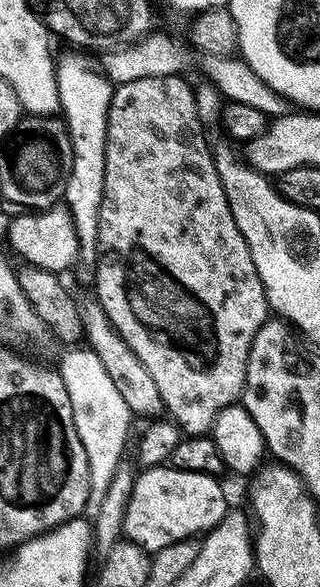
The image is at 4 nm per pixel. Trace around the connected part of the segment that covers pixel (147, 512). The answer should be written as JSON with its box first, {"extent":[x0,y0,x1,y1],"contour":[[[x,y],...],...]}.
{"extent":[123,465,230,553],"contour":[[[171,465],[141,470],[137,474],[134,489],[130,493],[130,505],[126,505],[123,538],[142,549],[146,549],[149,553],[155,553],[166,549],[166,545],[174,545],[183,539],[200,537],[213,531],[230,510],[230,504],[228,504],[227,497],[224,496],[224,487],[219,483],[220,481],[214,475],[183,471]]]}

